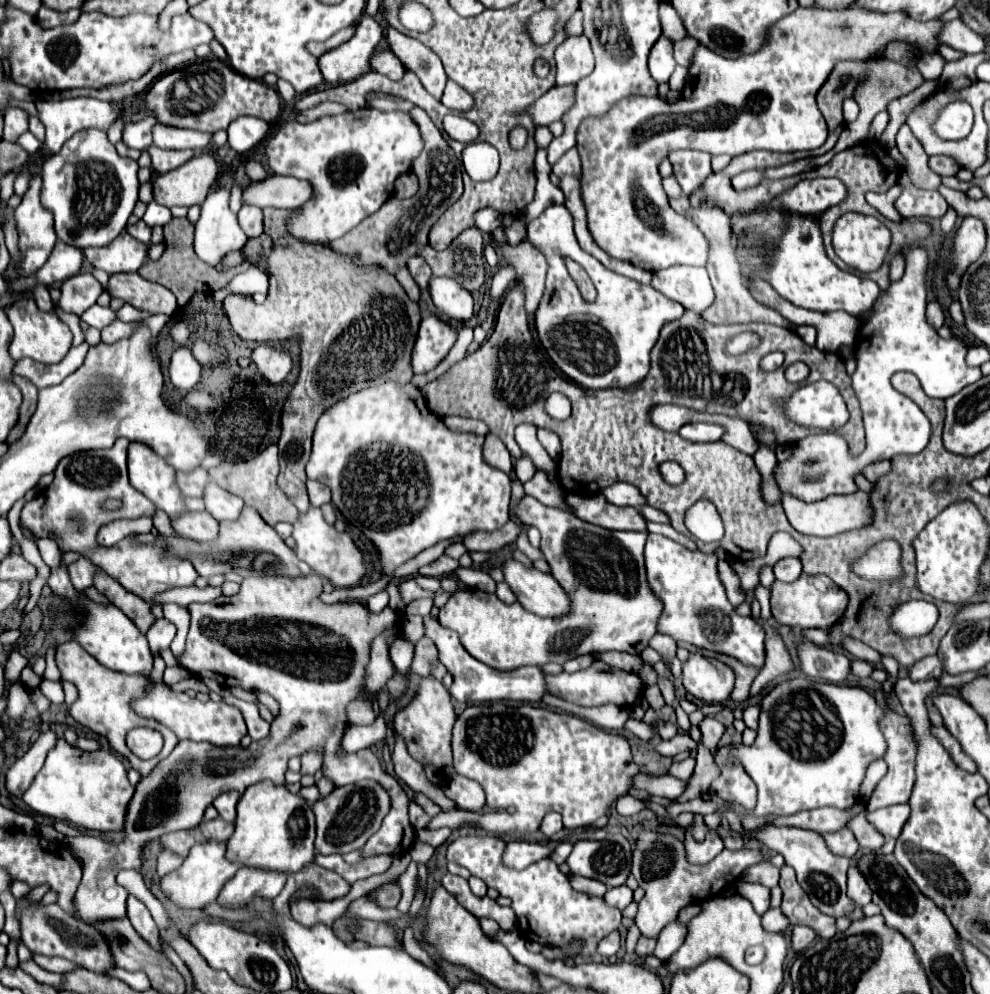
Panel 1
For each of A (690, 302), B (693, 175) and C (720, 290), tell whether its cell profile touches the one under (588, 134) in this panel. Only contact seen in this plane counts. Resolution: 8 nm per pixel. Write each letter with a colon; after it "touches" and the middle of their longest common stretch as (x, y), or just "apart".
A: touches (679, 264)
B: touches (691, 149)
C: touches (697, 227)

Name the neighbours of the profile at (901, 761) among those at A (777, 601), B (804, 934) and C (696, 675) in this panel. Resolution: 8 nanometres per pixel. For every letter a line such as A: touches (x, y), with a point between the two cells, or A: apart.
A: apart
B: apart
C: apart

